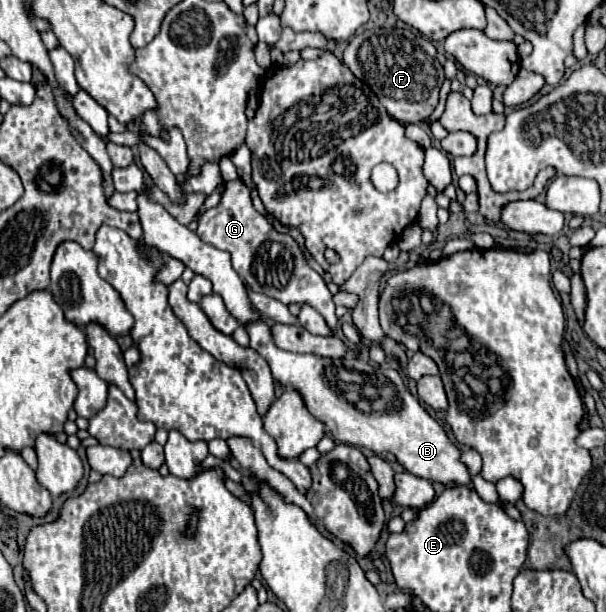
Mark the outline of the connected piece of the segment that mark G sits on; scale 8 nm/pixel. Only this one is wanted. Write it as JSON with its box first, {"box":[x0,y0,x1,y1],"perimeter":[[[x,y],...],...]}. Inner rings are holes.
{"box":[197,180,337,328],"perimeter":[[[241,180],[227,182],[225,194],[221,196],[219,206],[207,210],[199,218],[197,236],[213,244],[215,248],[227,250],[233,258],[235,272],[249,284],[253,292],[271,296],[283,304],[309,304],[313,306],[331,328],[337,328],[333,294],[329,292],[323,278],[307,264],[299,244],[289,236],[277,232],[255,208],[249,196],[249,190]]]}

